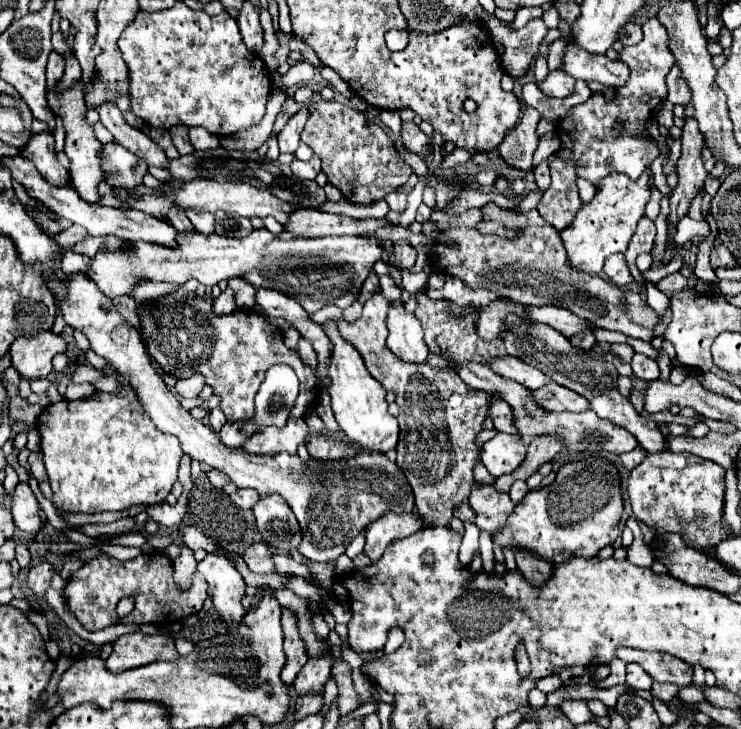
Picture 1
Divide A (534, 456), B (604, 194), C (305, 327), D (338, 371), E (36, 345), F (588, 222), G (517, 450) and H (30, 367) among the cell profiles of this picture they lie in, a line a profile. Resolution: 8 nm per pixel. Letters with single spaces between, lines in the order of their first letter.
A
B F
C
D
E H
G

